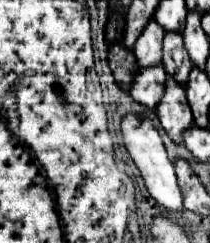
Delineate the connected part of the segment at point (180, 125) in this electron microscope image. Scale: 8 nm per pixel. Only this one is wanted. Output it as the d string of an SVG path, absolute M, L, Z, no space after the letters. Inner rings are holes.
M167 76L165 84L167 84L165 94L155 110L157 110L157 116L159 116L165 132L175 142L181 142L183 132L193 124L193 114L189 110L187 98L185 98L185 88L181 88L181 84L169 76Z

